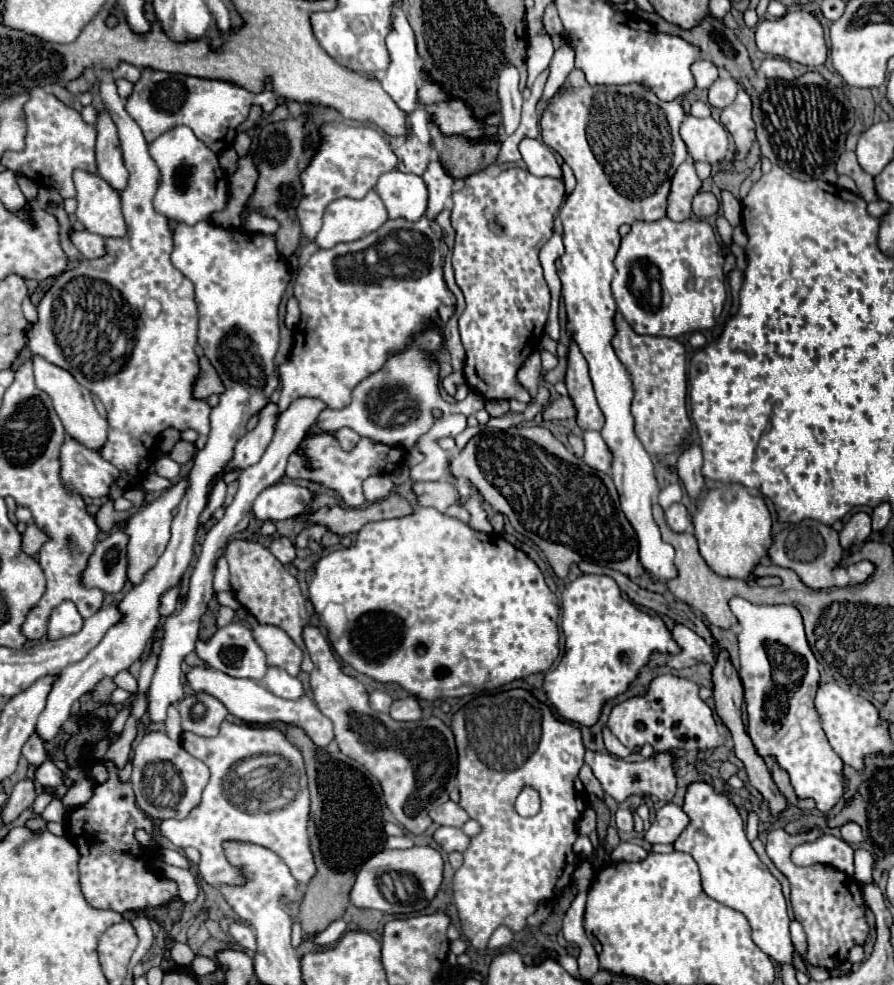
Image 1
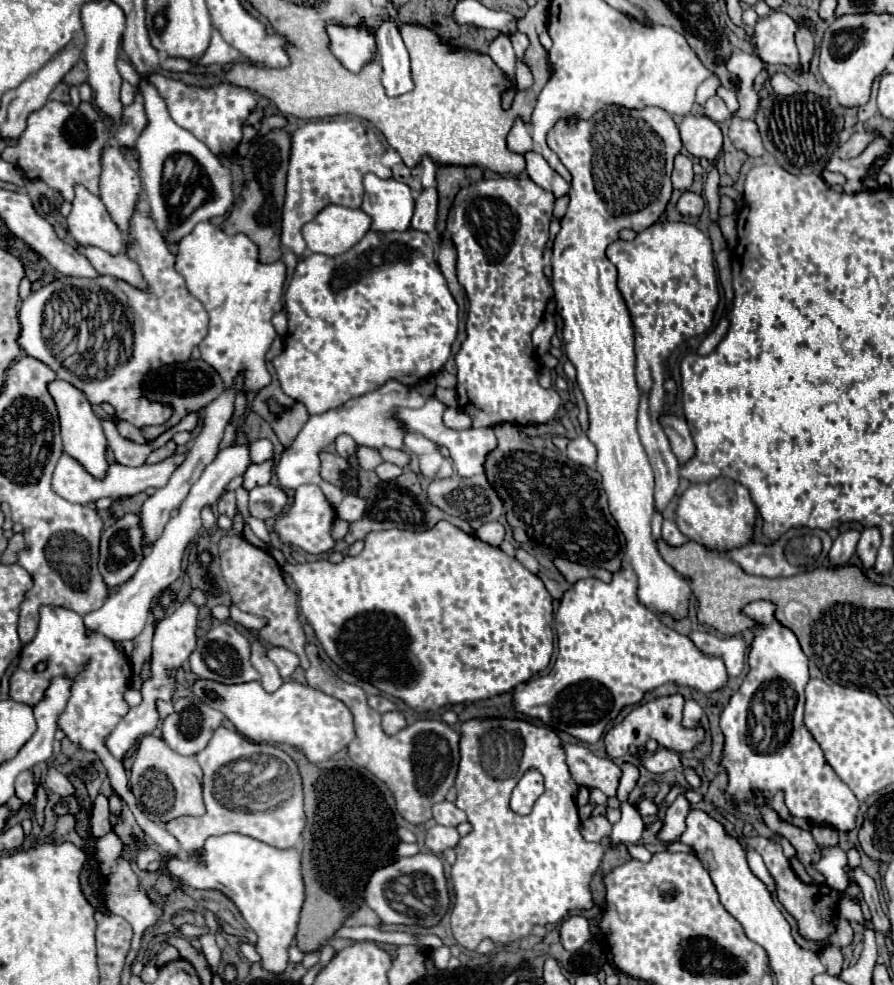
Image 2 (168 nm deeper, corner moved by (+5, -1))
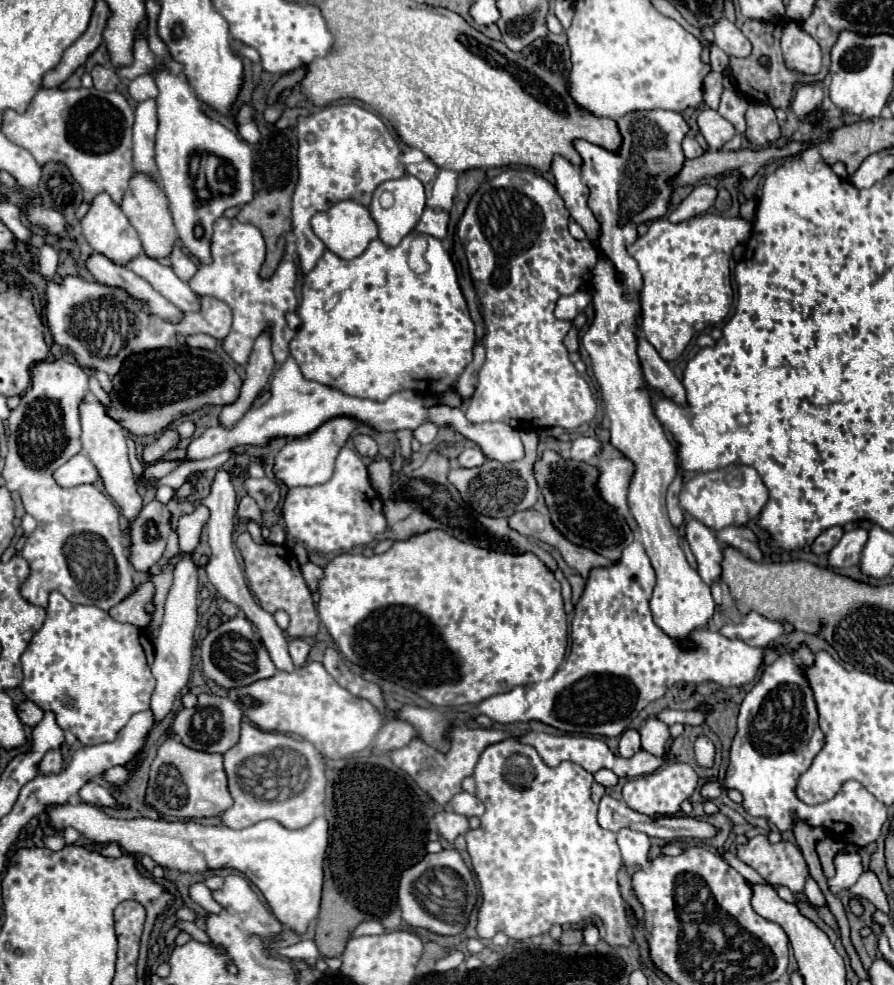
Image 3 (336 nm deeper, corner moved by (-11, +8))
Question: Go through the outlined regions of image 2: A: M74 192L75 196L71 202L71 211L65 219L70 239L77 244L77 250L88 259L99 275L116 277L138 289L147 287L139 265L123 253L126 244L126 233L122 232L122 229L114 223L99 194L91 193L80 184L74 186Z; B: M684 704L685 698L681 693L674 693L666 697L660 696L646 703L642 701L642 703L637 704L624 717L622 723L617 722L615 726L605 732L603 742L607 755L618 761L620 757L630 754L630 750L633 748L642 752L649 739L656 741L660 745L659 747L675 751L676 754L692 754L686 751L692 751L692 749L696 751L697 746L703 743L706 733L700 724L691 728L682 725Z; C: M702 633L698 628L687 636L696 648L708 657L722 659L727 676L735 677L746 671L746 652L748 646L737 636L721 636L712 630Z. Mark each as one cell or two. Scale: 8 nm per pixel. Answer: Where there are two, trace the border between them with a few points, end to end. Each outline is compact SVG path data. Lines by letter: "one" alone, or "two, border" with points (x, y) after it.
A: two, border (77, 244), (95, 245), (112, 254), (122, 253)
B: one
C: one

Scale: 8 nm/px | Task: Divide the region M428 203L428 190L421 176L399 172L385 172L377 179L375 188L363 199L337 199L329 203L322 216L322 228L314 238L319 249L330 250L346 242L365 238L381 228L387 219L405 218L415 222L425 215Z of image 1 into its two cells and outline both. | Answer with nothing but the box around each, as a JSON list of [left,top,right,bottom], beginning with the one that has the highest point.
[[375,172,428,222],[314,189,388,250]]

